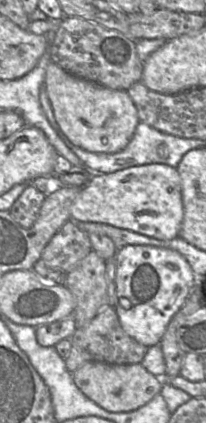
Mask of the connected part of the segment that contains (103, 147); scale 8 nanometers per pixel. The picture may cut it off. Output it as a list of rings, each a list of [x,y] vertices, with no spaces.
[[[52,63],[46,67],[44,86],[55,119],[77,147],[93,153],[117,153],[130,142],[140,123],[134,102],[125,90],[113,90],[78,78]]]

